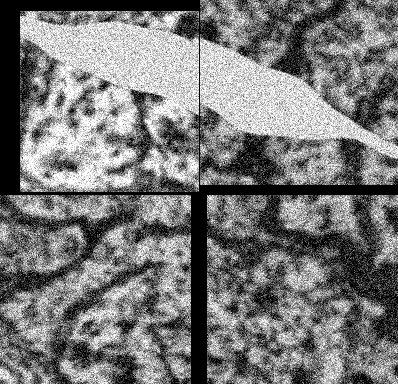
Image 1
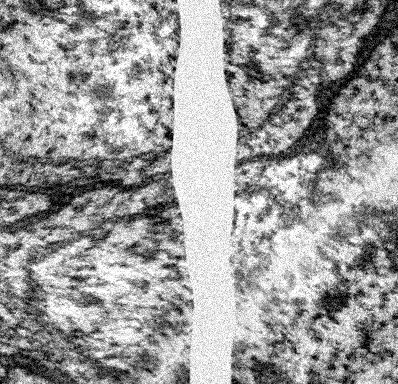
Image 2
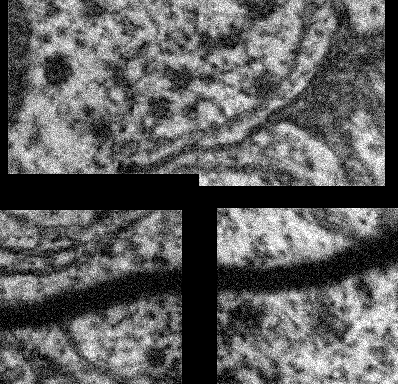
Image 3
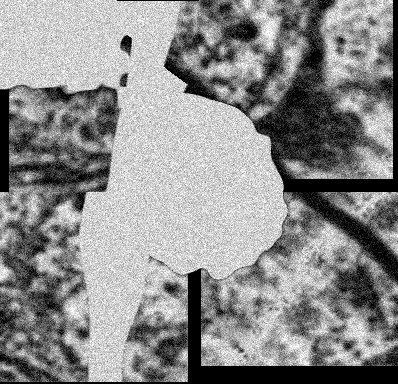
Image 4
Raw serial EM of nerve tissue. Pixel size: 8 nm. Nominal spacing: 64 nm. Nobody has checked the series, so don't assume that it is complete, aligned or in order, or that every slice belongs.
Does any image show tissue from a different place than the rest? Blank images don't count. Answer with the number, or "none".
none

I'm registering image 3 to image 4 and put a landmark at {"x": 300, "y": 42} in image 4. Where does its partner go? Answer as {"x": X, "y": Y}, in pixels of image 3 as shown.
{"x": 322, "y": 15}

